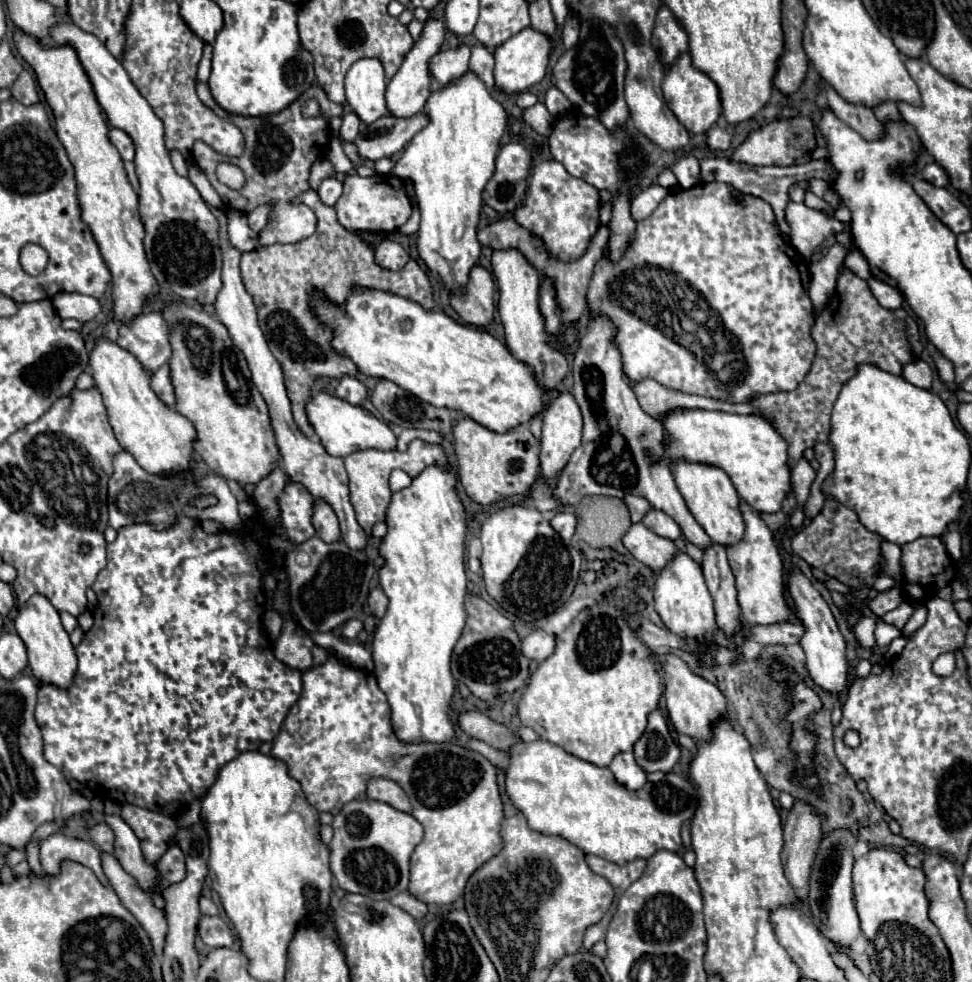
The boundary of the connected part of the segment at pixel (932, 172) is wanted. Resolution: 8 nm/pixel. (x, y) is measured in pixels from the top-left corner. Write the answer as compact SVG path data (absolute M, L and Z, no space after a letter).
M937 162L927 164L927 166L923 168L923 172L921 172L921 178L925 178L927 182L931 182L931 184L935 184L935 186L947 186L947 184L949 184L949 178L947 178L945 170L943 170Z

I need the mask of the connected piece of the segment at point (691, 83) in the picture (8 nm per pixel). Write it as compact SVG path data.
M689 54L679 56L677 62L665 72L663 94L665 94L665 102L667 102L669 110L693 134L707 132L717 122L717 118L721 116L721 100L719 100L719 90L717 90L715 82L707 74L703 74L701 70L693 68Z

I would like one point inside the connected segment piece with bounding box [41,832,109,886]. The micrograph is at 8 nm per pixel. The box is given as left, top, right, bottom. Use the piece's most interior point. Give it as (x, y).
(56, 849)

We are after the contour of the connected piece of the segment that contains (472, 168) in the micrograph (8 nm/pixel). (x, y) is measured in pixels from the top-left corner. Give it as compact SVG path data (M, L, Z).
M465 72L441 90L433 90L423 110L429 116L429 124L413 136L391 172L403 180L411 178L415 184L415 194L421 210L421 224L417 232L417 250L421 260L427 264L429 270L437 274L441 288L449 296L461 296L461 292L465 292L465 280L469 280L473 264L479 264L481 244L477 240L477 224L481 212L481 194L495 170L495 156L507 126L507 114L473 72Z

